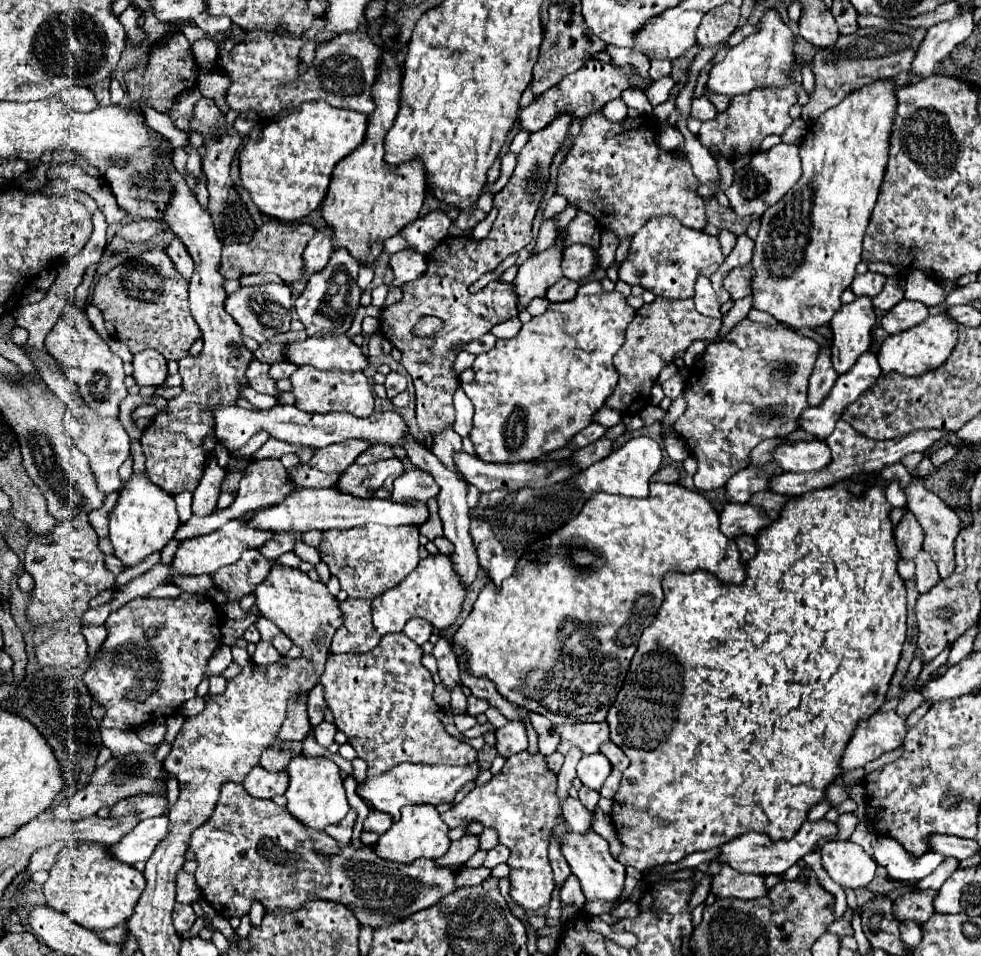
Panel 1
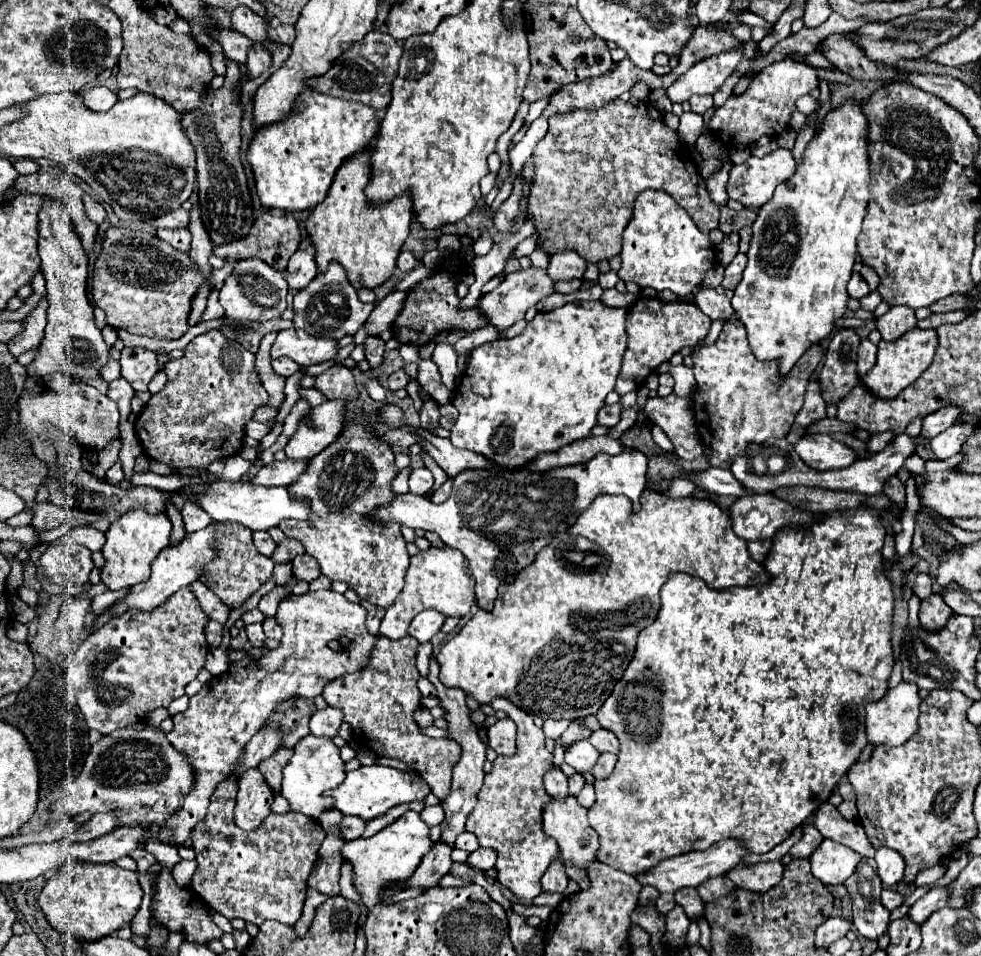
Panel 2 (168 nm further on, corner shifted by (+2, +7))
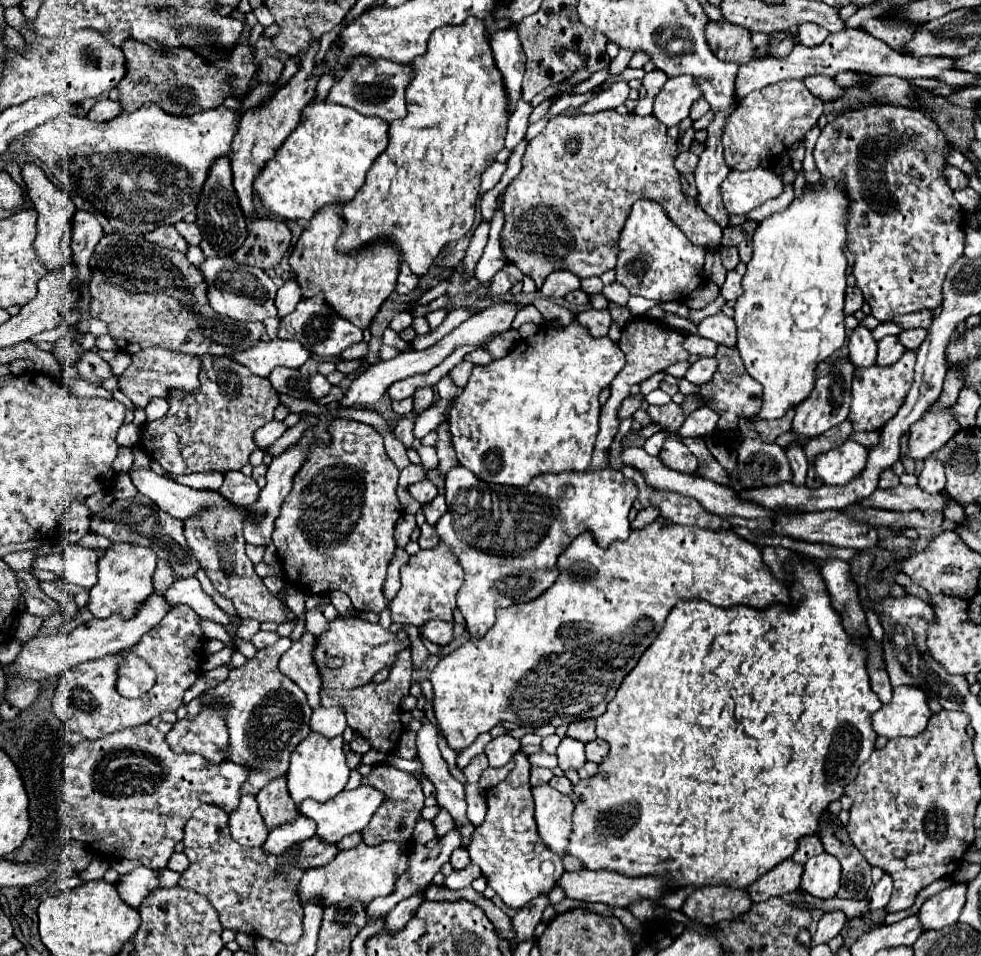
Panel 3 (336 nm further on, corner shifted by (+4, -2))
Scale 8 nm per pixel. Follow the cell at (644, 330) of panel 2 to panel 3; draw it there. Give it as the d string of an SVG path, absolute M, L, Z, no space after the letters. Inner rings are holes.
M635 317L635 319L631 319L623 327L619 345L621 345L621 351L627 357L627 363L617 373L617 379L613 379L613 383L611 383L611 397L607 399L607 403L601 409L599 432L597 443L595 443L595 451L593 451L591 469L605 469L605 451L609 451L609 443L613 443L613 439L615 439L615 435L619 429L620 421L617 417L617 412L619 411L619 407L621 407L621 403L623 403L623 399L629 395L629 389L633 385L643 383L653 373L665 371L667 367L671 367L671 365L675 365L679 361L687 361L689 359L687 351L683 349L683 339L685 339L683 333L667 329L665 325L661 325L659 321L653 321L649 317Z

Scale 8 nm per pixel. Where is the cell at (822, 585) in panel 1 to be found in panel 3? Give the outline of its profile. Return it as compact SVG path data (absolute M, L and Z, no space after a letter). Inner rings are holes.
M797 555L797 563L793 559L789 563L789 569L795 577L791 587L795 609L789 609L785 605L773 605L763 611L747 609L745 605L721 609L703 601L681 601L677 607L673 607L649 651L643 653L635 669L621 683L607 711L595 719L595 733L599 739L609 743L609 755L599 765L593 777L581 779L577 785L573 785L571 799L575 803L575 809L567 847L567 855L577 857L585 869L607 869L625 877L669 875L667 887L671 891L705 885L727 885L733 889L745 889L757 877L789 859L797 851L801 837L815 835L819 829L821 813L827 811L827 805L831 801L845 795L845 785L857 777L861 763L865 763L875 749L877 733L871 727L871 715L881 709L881 701L869 687L865 663L867 653L845 633L841 615L831 607L831 599L827 595L819 567L809 559L801 561L801 557Z

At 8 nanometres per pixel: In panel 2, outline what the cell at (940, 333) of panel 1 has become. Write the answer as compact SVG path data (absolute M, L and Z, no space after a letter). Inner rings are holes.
M915 326L907 334L899 336L895 342L881 340L877 346L877 364L865 374L863 384L879 398L895 398L903 390L903 386L913 384L931 366L935 350L939 346L939 336L937 330L919 330L919 326Z

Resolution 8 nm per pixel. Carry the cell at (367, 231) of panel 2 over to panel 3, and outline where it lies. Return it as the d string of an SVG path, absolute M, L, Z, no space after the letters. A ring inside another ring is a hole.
M337 205L325 207L315 215L315 219L309 223L309 227L303 231L297 245L293 247L289 265L305 299L317 293L325 293L325 303L329 303L329 307L333 307L337 315L349 319L361 329L367 329L381 309L383 301L395 291L401 257L399 249L385 241L351 253L337 253L335 243L345 225L337 209Z

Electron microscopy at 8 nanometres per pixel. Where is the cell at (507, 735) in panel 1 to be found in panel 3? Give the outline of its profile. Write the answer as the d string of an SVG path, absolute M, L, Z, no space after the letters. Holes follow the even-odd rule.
M501 735L501 737L495 737L487 749L485 749L485 755L489 757L489 765L491 767L503 767L511 761L511 757L519 751L521 743L519 739L511 737L511 735Z

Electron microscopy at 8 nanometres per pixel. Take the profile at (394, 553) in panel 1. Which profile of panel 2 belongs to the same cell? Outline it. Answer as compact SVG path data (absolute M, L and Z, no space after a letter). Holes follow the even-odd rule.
M362 414L349 423L331 446L313 456L309 470L299 482L291 484L291 494L311 500L311 520L287 520L279 524L279 528L289 538L303 542L305 550L317 558L321 574L345 582L359 598L387 608L403 590L409 554L405 538L399 534L399 524L379 524L363 518L375 506L393 500L395 494L389 484L397 474L393 450L366 427L365 421L366 414Z

